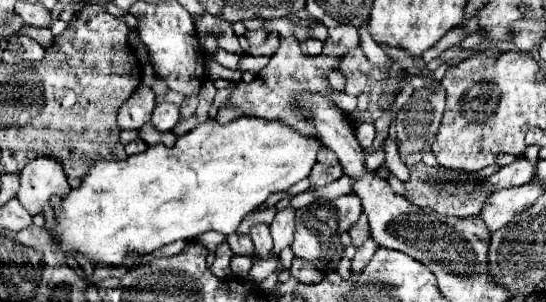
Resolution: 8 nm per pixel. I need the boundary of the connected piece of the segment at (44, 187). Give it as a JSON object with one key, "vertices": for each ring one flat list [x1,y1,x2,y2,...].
{"vertices":[[38,156,20,172,18,200,32,216,42,214,44,204,48,204,52,196,68,196,68,190,72,188,66,180,64,166,52,156]]}

